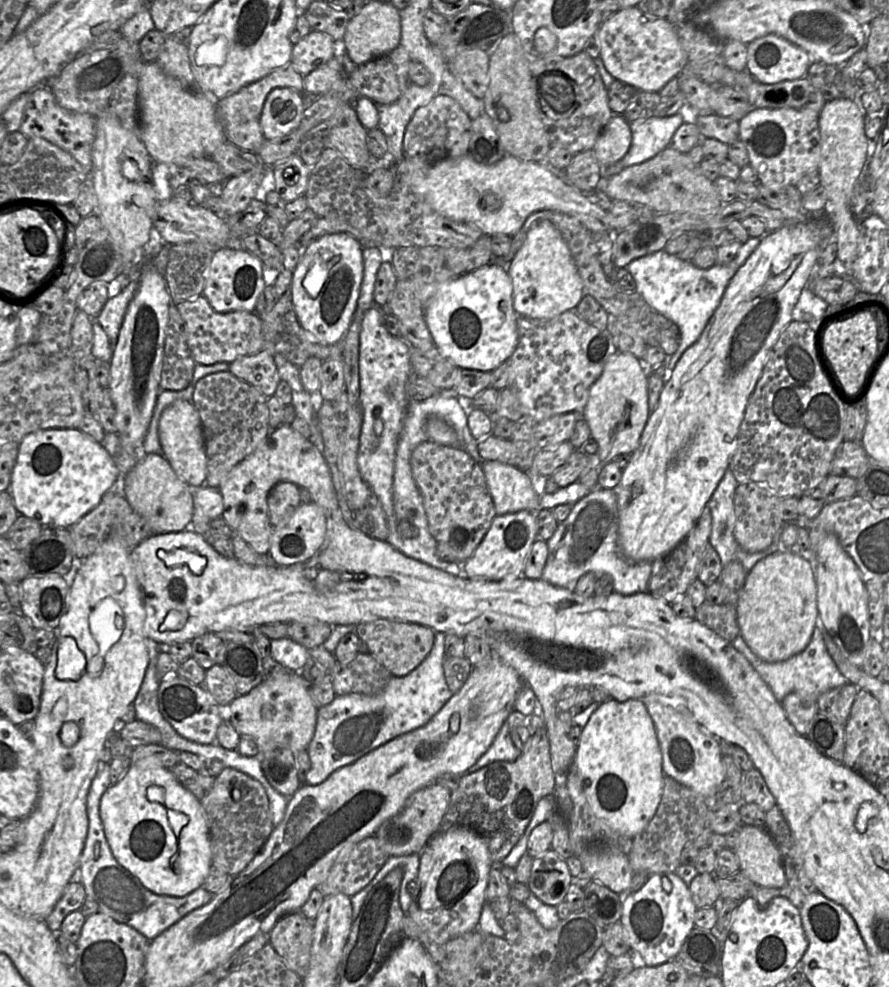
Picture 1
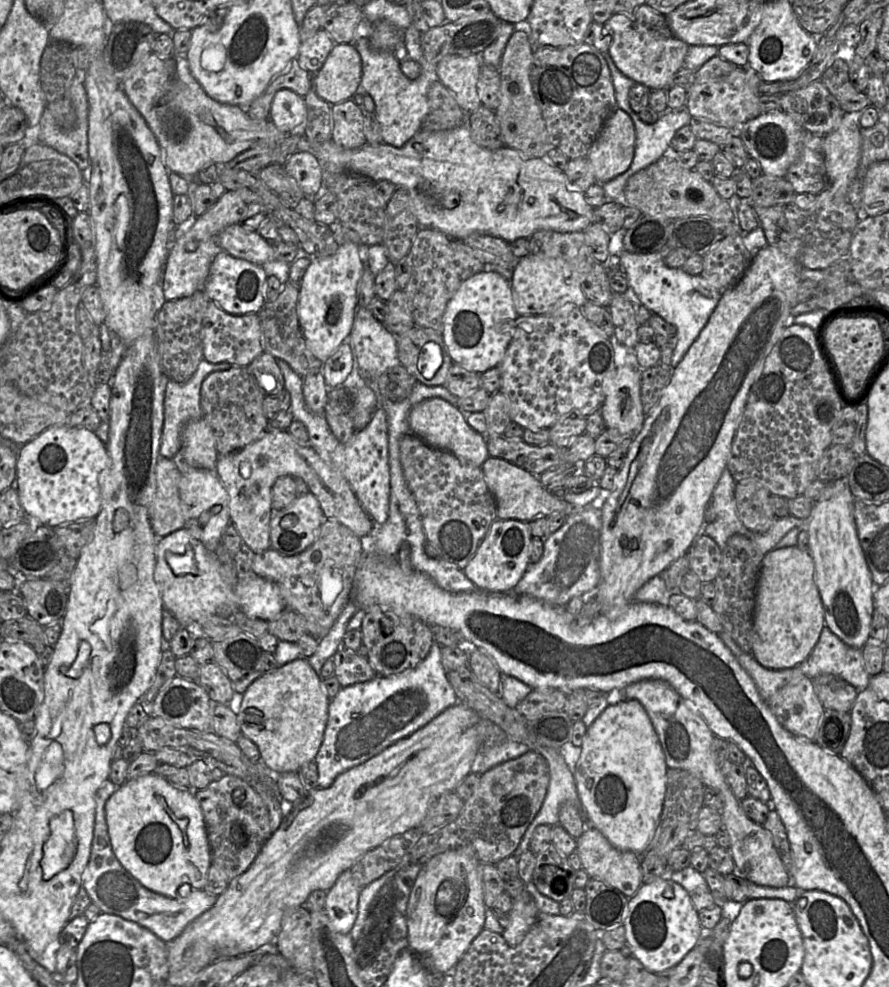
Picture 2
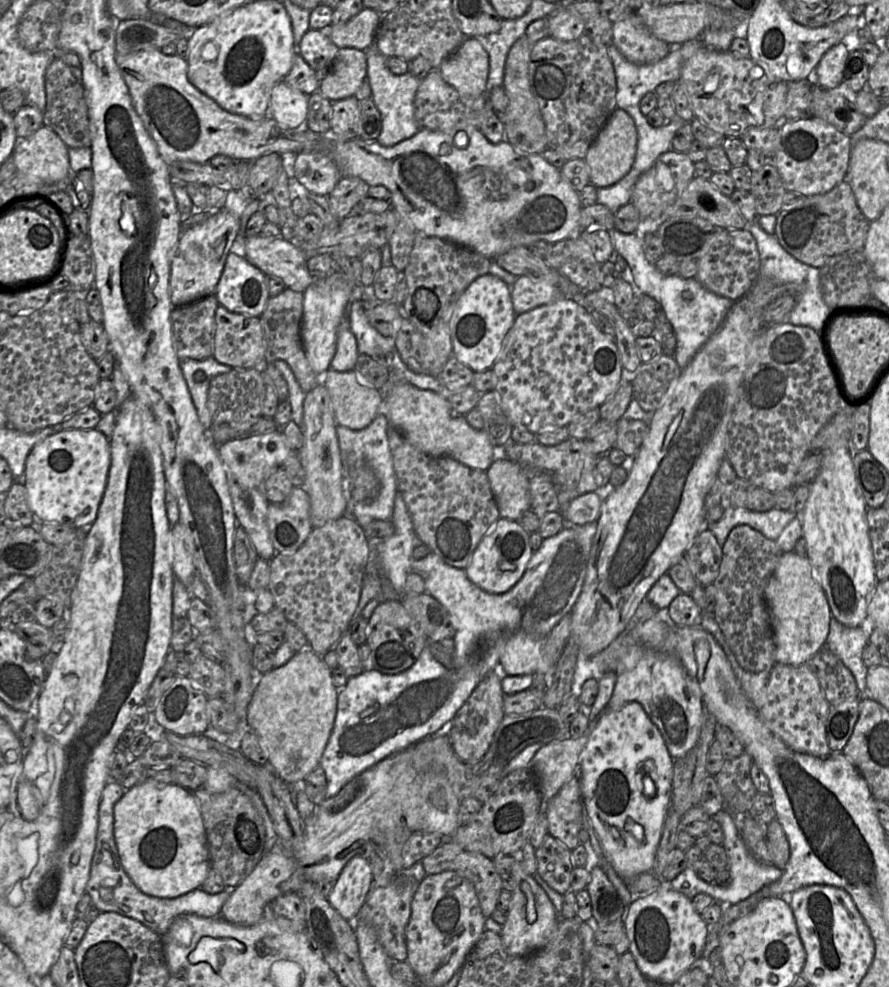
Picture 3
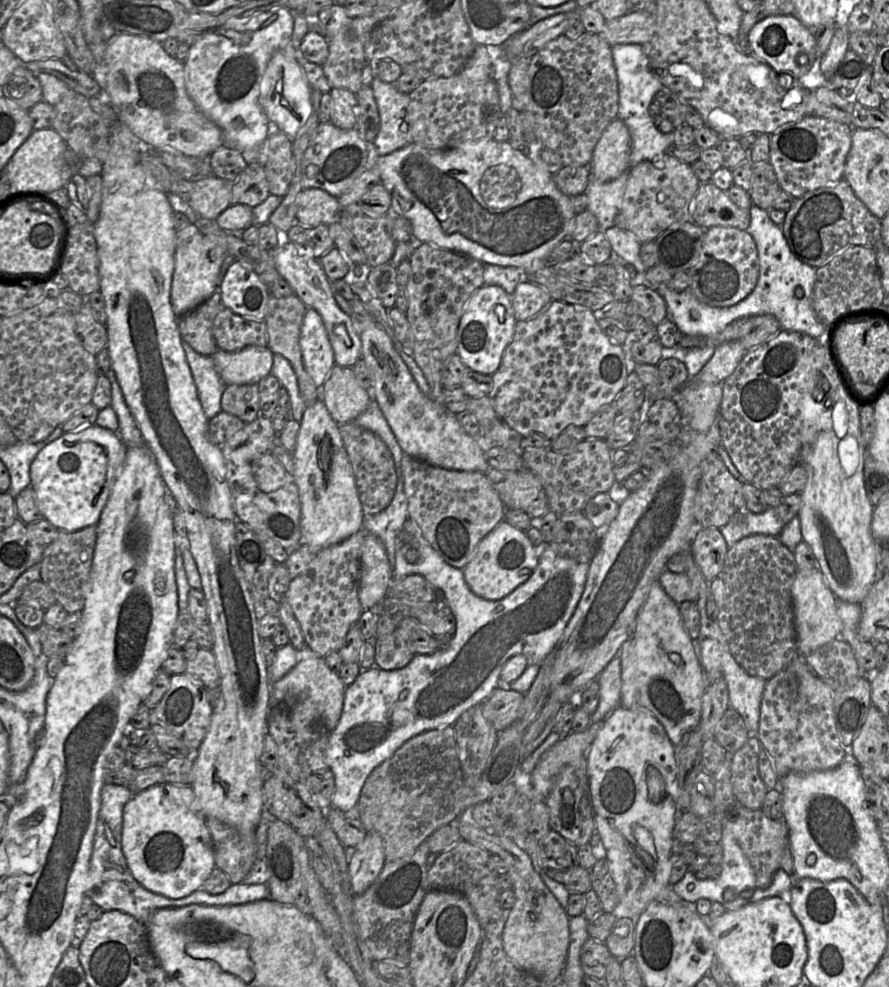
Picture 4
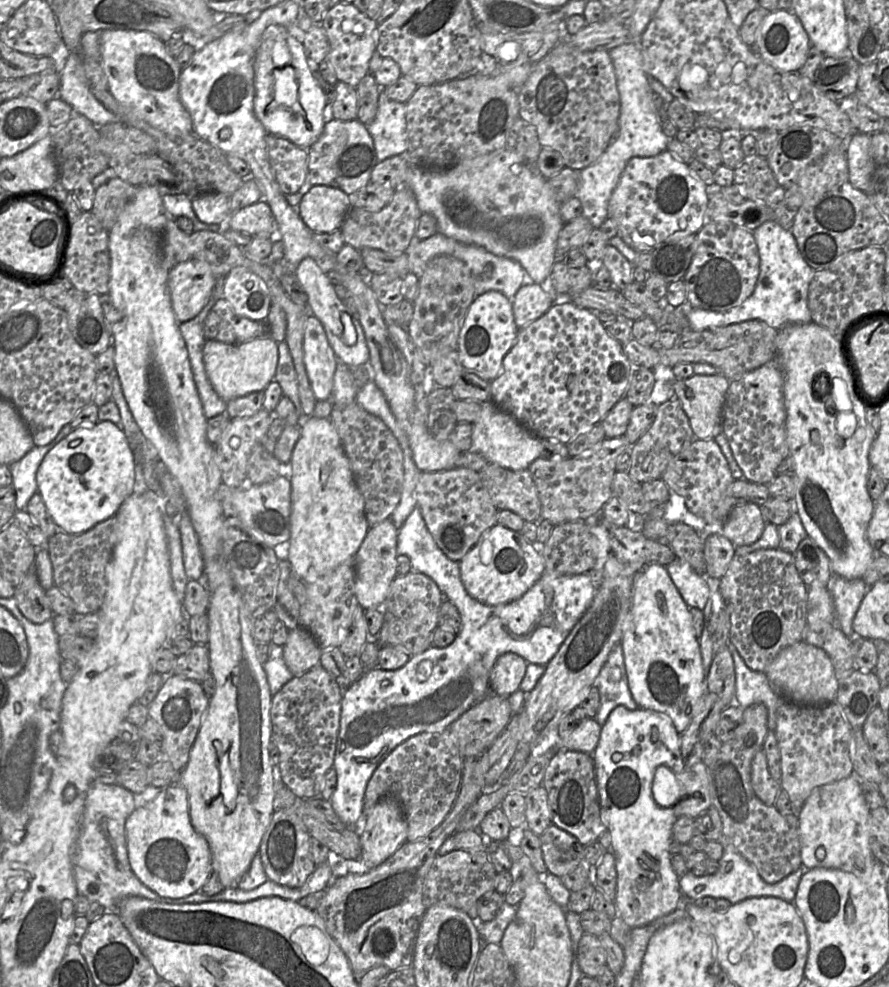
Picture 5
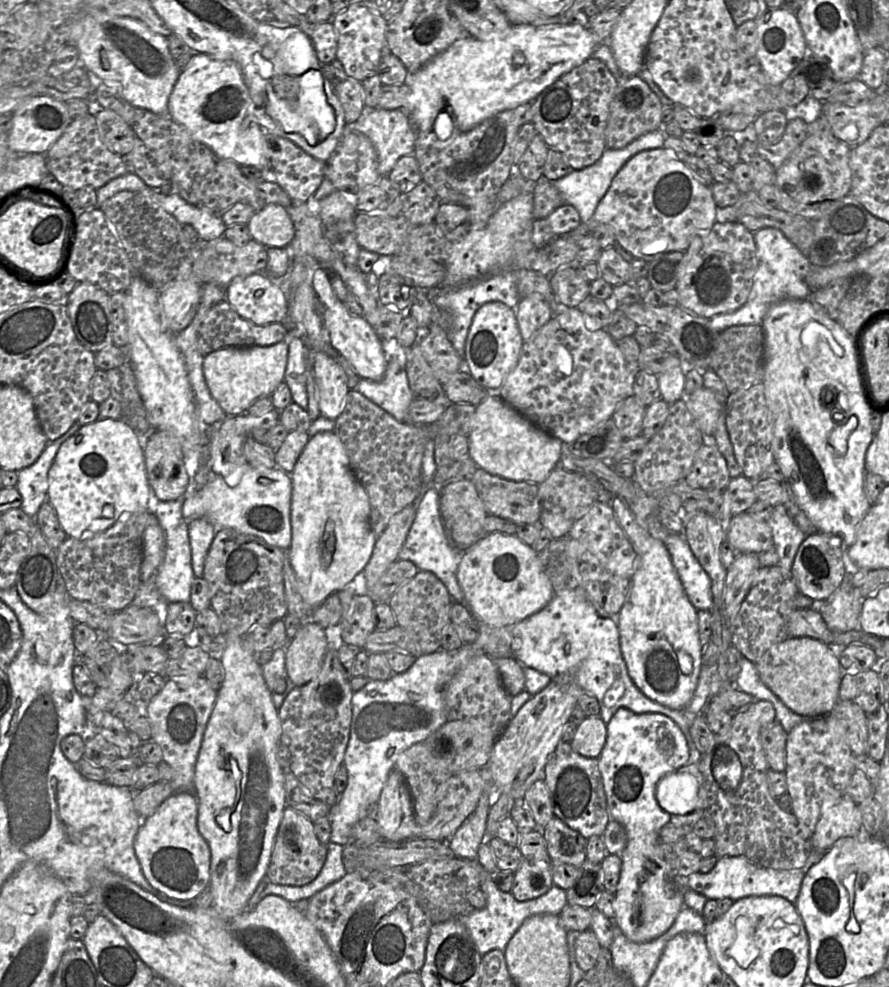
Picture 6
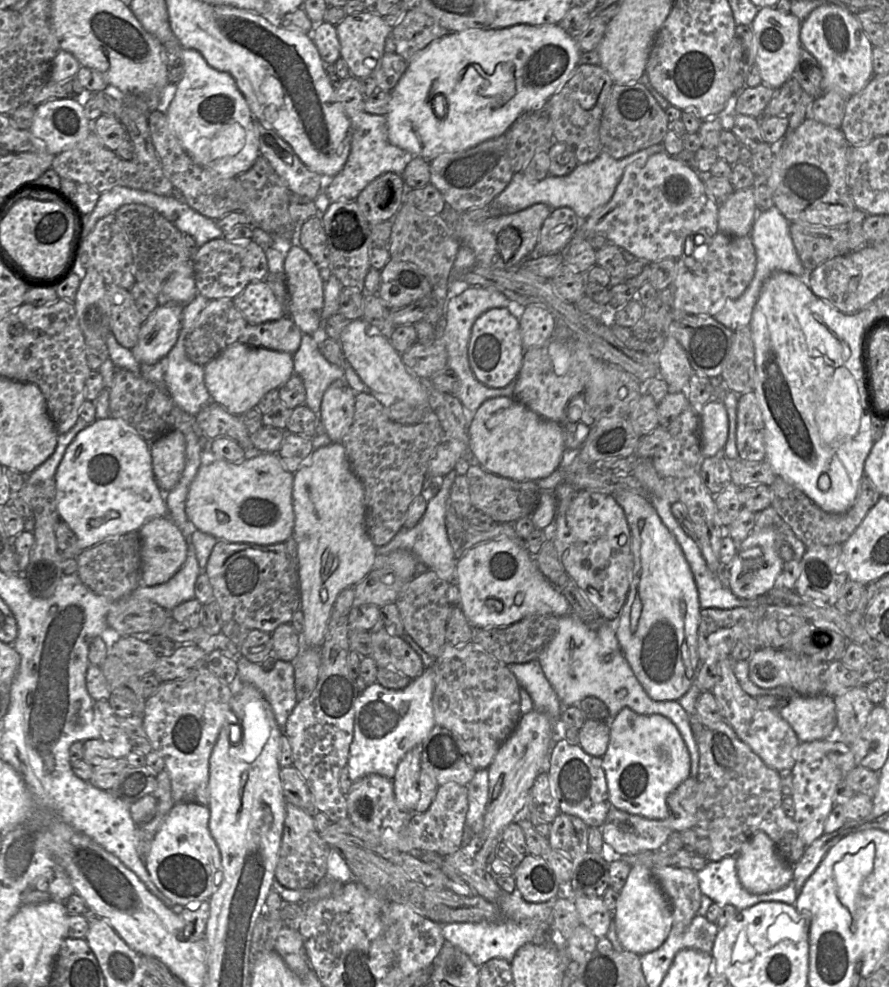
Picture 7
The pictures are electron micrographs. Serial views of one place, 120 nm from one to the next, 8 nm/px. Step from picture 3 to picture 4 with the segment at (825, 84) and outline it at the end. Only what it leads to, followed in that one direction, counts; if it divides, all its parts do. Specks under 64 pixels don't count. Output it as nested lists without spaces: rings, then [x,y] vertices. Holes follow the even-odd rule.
[[[840,6],[838,7],[837,16],[835,19],[837,28],[834,37],[820,59],[820,71],[827,79],[832,76],[839,63],[849,50],[849,30],[847,27],[847,17],[841,13]]]

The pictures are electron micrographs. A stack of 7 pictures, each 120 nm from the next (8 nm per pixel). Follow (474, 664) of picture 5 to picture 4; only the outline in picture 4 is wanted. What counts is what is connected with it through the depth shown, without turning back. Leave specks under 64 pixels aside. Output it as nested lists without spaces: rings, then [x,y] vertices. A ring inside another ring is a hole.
[[[408,518],[402,529],[401,540],[400,534],[397,538],[393,581],[410,574],[420,574],[435,589],[441,589],[445,594],[445,603],[456,618],[456,631],[446,650],[438,650],[430,655],[415,655],[407,666],[398,670],[386,671],[377,666],[363,670],[361,668],[356,680],[346,687],[341,717],[330,733],[326,753],[328,767],[335,777],[331,807],[344,813],[356,809],[365,781],[376,767],[391,758],[411,738],[430,730],[453,726],[464,711],[483,703],[500,687],[500,674],[507,660],[518,654],[524,655],[529,665],[508,687],[525,694],[537,677],[539,664],[556,649],[575,612],[585,588],[588,571],[588,563],[562,557],[547,546],[541,551],[538,565],[527,581],[500,600],[486,600],[472,592],[465,581],[463,570],[448,564],[424,538],[418,524]],[[412,547],[420,553],[420,560],[416,564],[410,564],[405,559],[405,553]]]

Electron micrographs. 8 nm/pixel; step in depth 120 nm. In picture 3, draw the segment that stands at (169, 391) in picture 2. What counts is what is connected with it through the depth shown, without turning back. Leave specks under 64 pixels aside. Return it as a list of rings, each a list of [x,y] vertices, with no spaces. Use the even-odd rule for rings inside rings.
[[[214,357],[203,360],[181,359],[180,367],[198,418],[204,428],[209,430],[212,425],[211,413],[207,404],[210,382],[217,375],[228,373],[232,367],[218,362]]]

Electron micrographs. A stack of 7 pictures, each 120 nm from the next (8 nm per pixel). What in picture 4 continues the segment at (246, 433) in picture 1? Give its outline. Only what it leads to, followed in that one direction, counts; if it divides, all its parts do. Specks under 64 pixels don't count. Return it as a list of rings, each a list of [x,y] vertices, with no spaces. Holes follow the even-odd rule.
[[[257,384],[226,385],[221,397],[222,411],[232,414],[245,423],[260,416],[260,395]]]

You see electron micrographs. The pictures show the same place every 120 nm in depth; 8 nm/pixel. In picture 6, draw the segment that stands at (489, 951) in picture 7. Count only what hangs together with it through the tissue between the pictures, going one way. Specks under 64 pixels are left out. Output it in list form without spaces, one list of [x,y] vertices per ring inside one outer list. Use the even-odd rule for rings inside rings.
[[[487,870],[482,871],[480,889],[486,898],[486,906],[482,909],[475,909],[465,918],[457,918],[466,927],[478,952],[483,956],[491,950],[500,950],[503,953],[508,942],[530,916],[539,914],[553,914],[559,916],[563,908],[568,904],[566,890],[553,885],[545,894],[527,901],[518,901],[511,892],[501,891],[494,882],[493,875]]]

